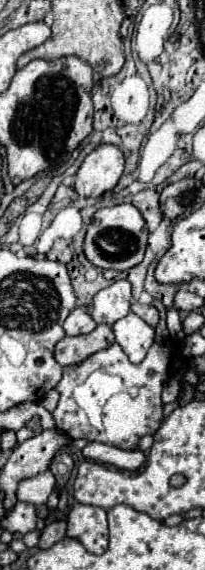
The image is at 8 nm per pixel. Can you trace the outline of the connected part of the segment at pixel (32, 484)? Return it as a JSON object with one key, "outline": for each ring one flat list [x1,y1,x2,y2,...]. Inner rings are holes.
{"outline":[[43,471,43,473,39,473,35,477,29,477,29,479,23,479,19,483,17,499,39,507,39,505,47,503,47,497,51,495,53,489,55,489,53,473,51,471]]}

